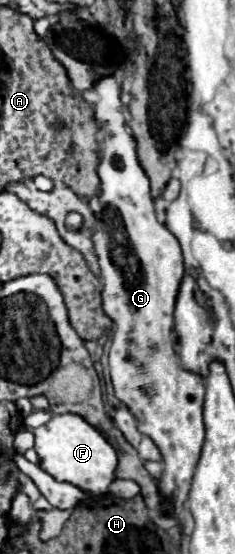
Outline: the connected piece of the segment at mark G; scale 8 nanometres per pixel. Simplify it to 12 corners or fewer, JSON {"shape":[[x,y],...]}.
{"shape":[[117,79],[95,81],[107,133],[93,235],[113,319],[115,397],[189,495],[205,383],[173,349],[183,277],[155,217]]}

